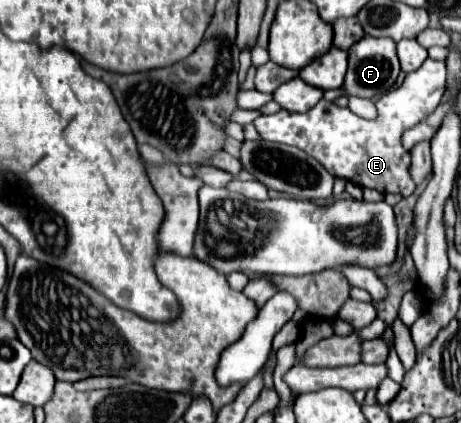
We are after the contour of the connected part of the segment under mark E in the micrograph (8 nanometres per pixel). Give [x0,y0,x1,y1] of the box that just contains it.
[254,58,444,196]

